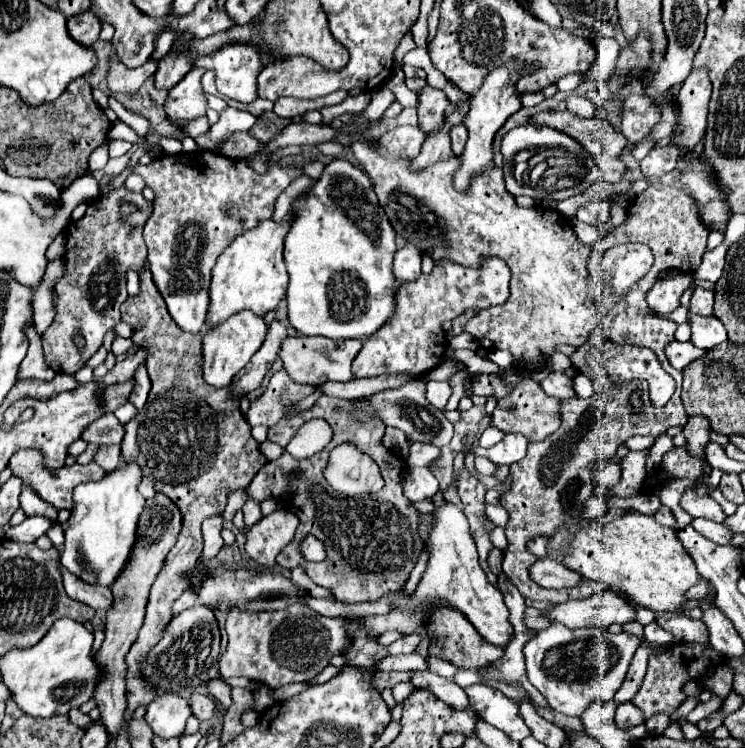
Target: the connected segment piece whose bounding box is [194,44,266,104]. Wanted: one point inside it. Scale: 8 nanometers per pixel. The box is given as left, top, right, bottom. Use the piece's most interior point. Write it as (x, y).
(237, 66)

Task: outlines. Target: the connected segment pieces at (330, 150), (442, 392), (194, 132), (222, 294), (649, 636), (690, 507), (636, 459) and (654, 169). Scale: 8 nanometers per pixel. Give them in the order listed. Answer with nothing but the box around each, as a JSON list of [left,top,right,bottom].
[[316,142,344,158],[426,380,450,410],[181,116,210,139],[208,214,292,326],[644,622,674,646],[680,490,728,522],[602,450,650,498],[640,146,678,178]]

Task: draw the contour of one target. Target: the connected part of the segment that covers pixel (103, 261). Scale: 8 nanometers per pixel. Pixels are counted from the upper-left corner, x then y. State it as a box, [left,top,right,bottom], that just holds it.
[42,184,154,374]

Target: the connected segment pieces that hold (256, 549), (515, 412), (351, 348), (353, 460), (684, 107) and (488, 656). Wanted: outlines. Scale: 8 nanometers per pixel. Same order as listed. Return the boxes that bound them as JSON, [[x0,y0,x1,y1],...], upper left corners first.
[[244,508,298,570],[490,378,560,442],[280,336,362,384],[324,442,384,496],[674,68,710,148],[426,608,502,670]]

